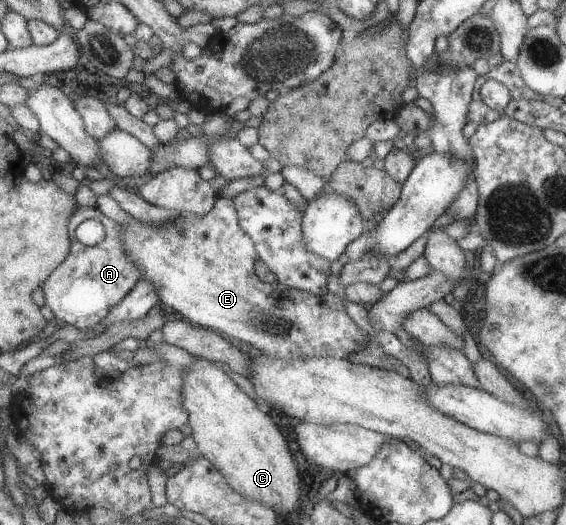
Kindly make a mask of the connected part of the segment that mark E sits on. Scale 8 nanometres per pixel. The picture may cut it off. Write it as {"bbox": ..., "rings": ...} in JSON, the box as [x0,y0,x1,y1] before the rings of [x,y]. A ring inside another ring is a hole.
{"bbox":[123,197,369,360],"rings":[[[218,197],[211,211],[203,216],[180,214],[182,220],[162,228],[144,225],[140,220],[136,220],[131,227],[123,225],[123,240],[135,264],[143,271],[143,278],[152,281],[157,289],[161,303],[172,307],[194,325],[244,341],[253,347],[253,352],[271,358],[302,356],[343,360],[356,350],[361,350],[369,341],[369,336],[346,314],[344,303],[337,295],[327,291],[321,296],[313,296],[298,289],[296,295],[283,295],[274,284],[258,279],[253,268],[257,258],[253,241],[240,229],[236,214],[231,199]]]}

